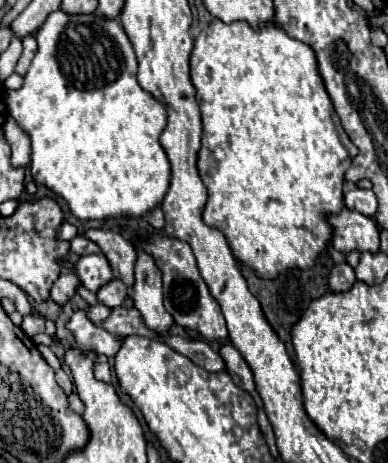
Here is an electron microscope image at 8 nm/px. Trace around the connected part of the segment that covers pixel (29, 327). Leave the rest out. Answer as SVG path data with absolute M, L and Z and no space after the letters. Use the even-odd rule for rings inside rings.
M23 316L23 322L21 322L21 328L27 336L33 336L37 332L43 332L43 320L35 318L35 316Z

